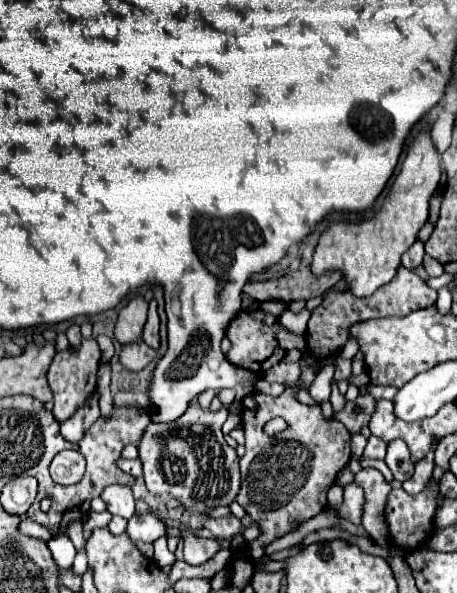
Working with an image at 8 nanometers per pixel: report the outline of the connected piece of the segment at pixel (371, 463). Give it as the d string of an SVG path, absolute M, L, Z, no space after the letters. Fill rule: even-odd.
M361 457L358 459L358 462L362 468L373 467L380 470L389 483L393 480L393 475L384 460L366 460Z

